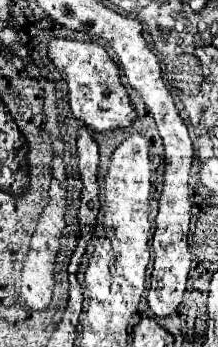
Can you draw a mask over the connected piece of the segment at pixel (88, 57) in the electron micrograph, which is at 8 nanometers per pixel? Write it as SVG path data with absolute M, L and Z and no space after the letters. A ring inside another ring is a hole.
M51 38L47 56L69 86L69 106L77 120L85 122L95 132L107 132L131 126L131 122L135 120L135 110L129 102L125 86L119 80L119 68L109 58L103 46L95 42Z

